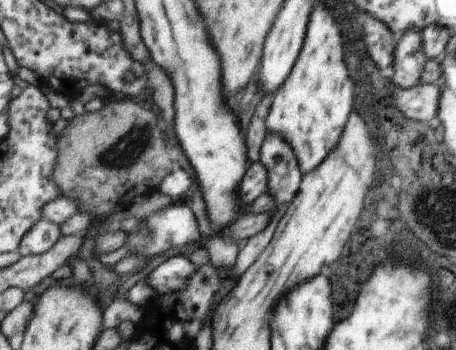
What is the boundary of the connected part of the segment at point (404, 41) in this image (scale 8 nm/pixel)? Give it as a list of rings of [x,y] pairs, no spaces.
[[[407,29],[396,39],[395,59],[393,59],[395,75],[391,83],[402,89],[415,87],[419,84],[419,77],[427,61],[421,47],[420,32]]]

